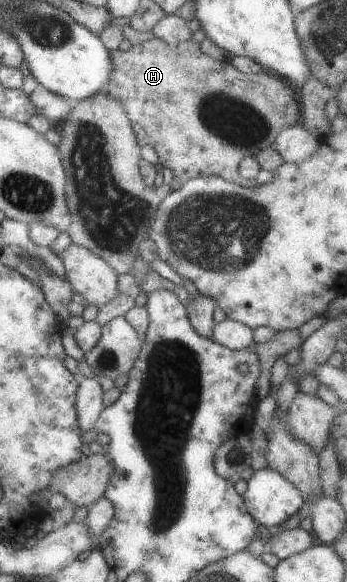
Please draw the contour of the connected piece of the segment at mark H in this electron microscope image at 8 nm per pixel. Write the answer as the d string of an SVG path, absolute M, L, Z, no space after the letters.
M153 38L140 45L132 45L126 51L112 50L110 65L112 71L108 75L106 95L120 103L138 146L152 146L158 156L158 164L172 171L173 183L169 186L172 191L198 176L238 182L238 166L244 157L254 156L269 147L282 127L299 122L296 92L282 79L266 71L240 73L230 63L204 55L198 43L191 40L168 44Z

